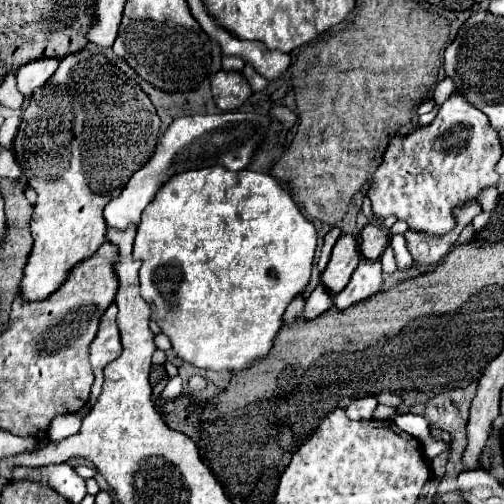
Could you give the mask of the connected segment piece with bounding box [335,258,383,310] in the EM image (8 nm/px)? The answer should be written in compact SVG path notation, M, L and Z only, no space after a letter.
M361 258L357 270L353 272L349 284L335 296L335 306L339 310L349 308L351 304L357 304L361 300L367 300L375 296L383 286L383 270L381 264L375 260L365 260Z

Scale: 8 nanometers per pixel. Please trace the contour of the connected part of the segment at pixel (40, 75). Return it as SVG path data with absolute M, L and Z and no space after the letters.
M41 58L41 60L29 62L23 68L19 68L15 72L19 92L29 98L35 88L43 86L55 74L57 66L59 66L59 60L57 58Z

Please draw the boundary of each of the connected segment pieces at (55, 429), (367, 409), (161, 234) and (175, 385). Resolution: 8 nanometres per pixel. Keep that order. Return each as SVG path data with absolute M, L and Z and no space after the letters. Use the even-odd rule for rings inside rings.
M63 414L63 416L55 416L51 420L47 432L49 432L51 440L65 440L65 438L77 434L79 426L81 426L79 414Z
M365 396L359 400L353 400L347 408L347 416L351 420L373 420L373 412L377 408L377 398L375 396Z
M211 166L211 168L203 168L203 170L191 170L191 172L177 174L177 176L173 176L173 180L169 180L159 190L155 200L141 214L141 222L137 226L137 236L135 236L135 244L133 244L133 258L143 262L141 270L139 270L141 296L145 298L147 304L151 304L155 308L153 320L159 324L161 332L165 336L169 336L173 352L183 362L189 362L189 364L193 364L197 368L203 368L203 370L237 372L237 370L249 368L255 360L261 360L271 352L271 344L275 340L275 334L281 328L281 316L283 316L285 308L309 284L315 246L317 246L315 226L309 220L303 218L297 204L291 200L289 192L273 176L261 174L261 172L251 172L251 170L229 172L221 166Z
M179 375L170 378L167 386L157 400L158 406L163 406L169 401L175 400L183 392L183 381Z

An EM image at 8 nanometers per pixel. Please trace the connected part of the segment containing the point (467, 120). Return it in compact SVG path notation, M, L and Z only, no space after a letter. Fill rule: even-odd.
M453 94L429 126L419 126L407 136L393 136L389 140L367 190L373 214L377 218L395 216L407 222L413 232L445 236L457 226L455 208L465 208L477 202L483 190L497 188L499 174L495 166L501 156L503 144L487 116L463 96Z

